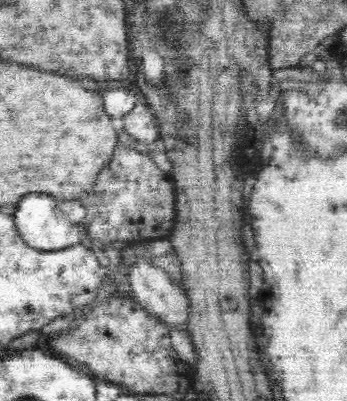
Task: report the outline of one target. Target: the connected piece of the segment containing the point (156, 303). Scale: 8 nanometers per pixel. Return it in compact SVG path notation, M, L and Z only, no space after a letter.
M143 259L130 270L133 298L157 322L167 325L170 330L183 329L188 307L183 286L175 286L165 271L149 266Z

